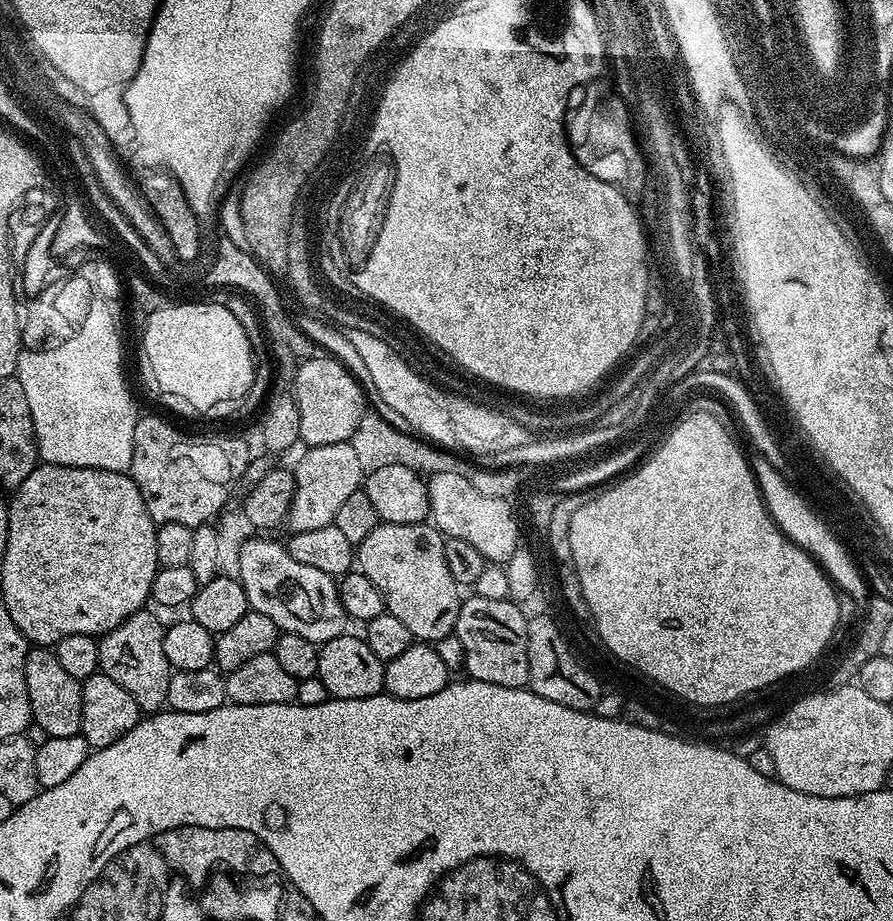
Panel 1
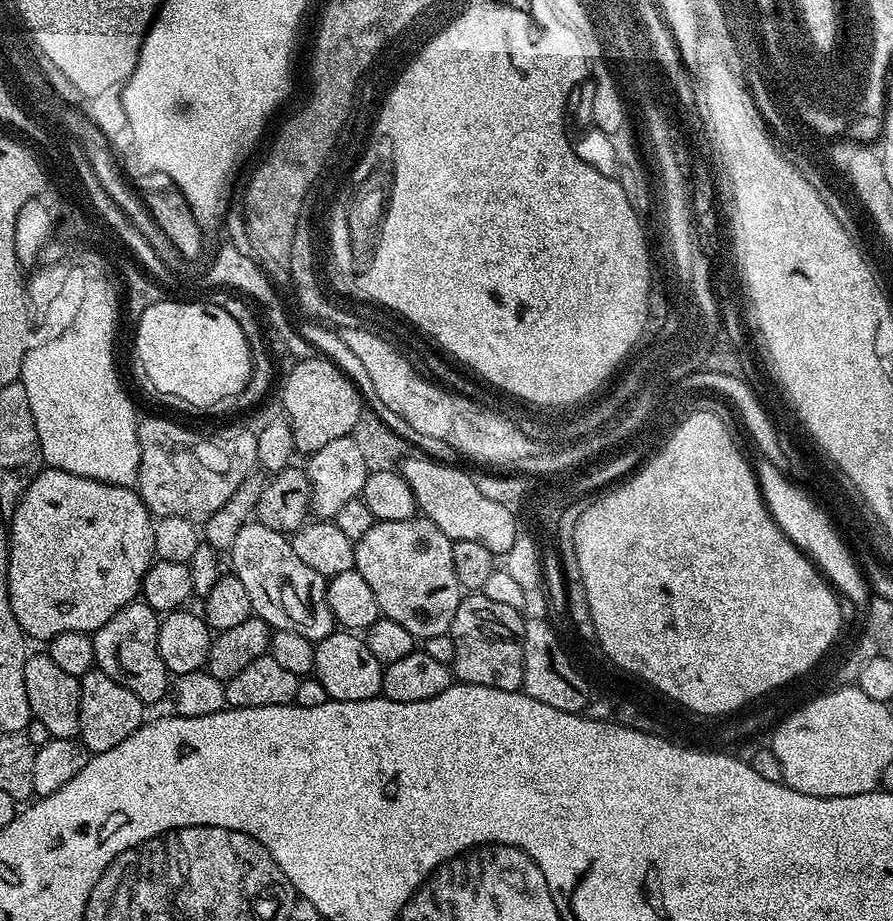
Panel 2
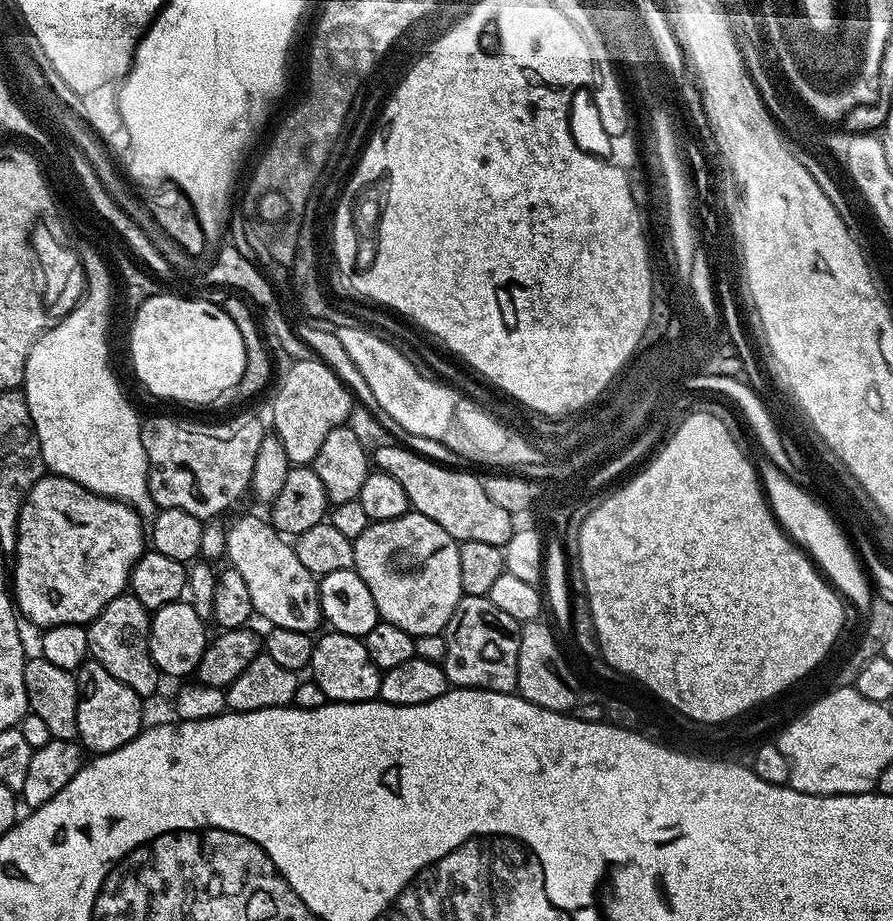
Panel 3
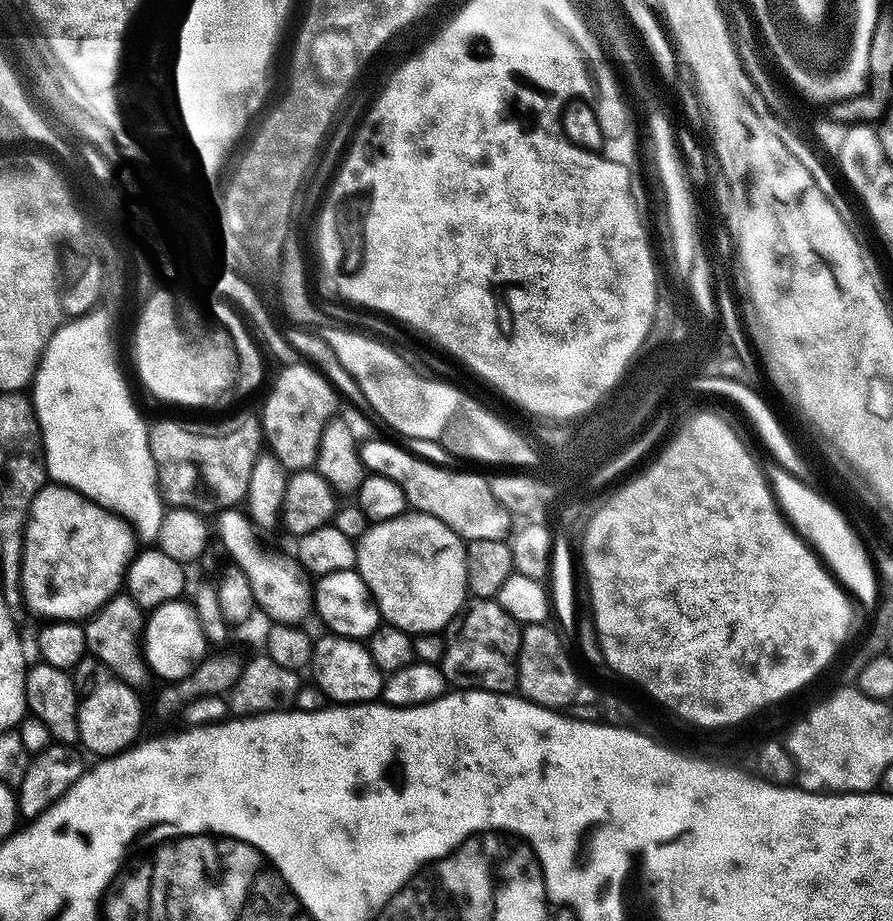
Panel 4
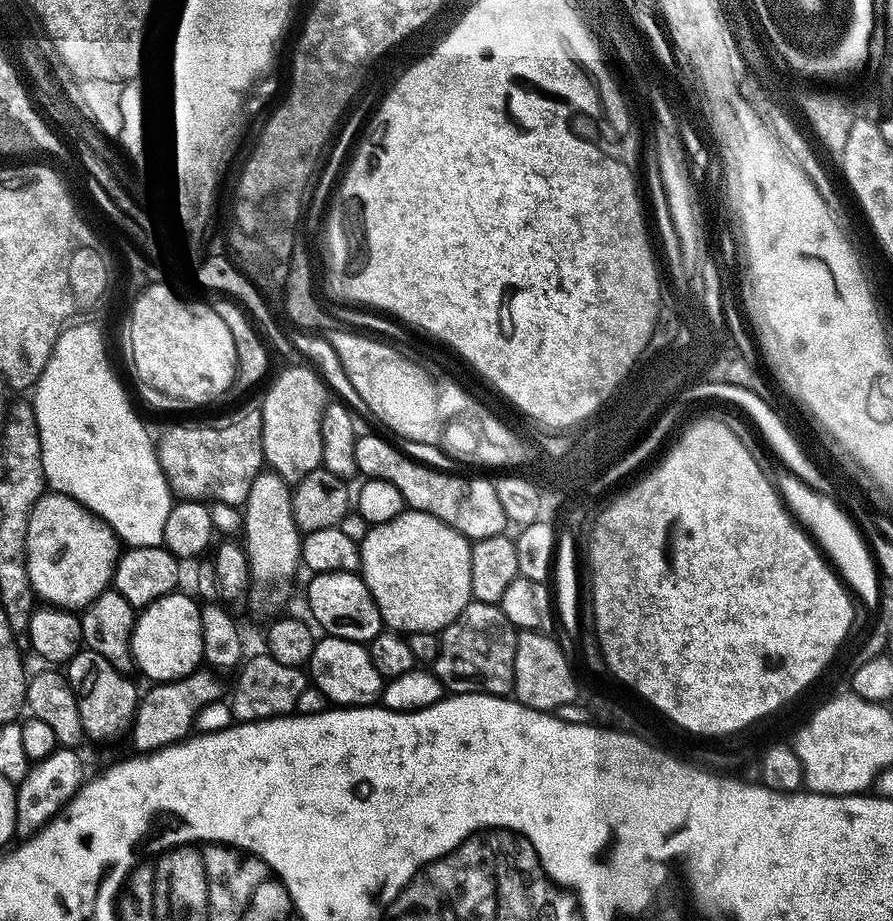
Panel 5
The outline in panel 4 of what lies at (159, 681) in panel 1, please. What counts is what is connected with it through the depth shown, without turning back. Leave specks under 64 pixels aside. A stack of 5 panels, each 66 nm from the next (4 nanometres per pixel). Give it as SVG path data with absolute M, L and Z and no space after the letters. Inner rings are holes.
M117 594L87 617L84 624L87 651L107 666L119 680L137 690L143 689L143 684L150 680L150 669L142 649L145 619L145 613L127 594Z

